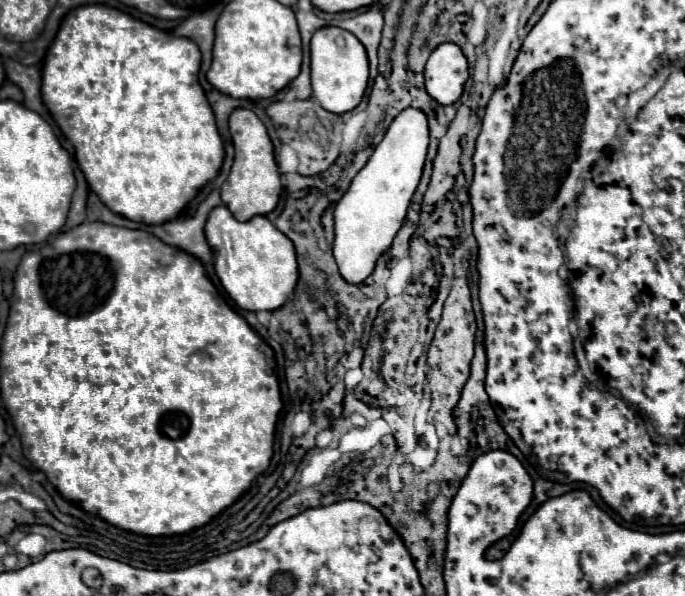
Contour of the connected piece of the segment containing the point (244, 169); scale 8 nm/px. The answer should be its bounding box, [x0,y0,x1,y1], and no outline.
[222,108,282,222]

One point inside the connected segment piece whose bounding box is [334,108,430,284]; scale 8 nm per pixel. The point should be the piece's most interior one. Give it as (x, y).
(368, 216)

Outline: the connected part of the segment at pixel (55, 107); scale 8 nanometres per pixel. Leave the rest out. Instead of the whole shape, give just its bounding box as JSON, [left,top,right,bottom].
[42,4,226,224]

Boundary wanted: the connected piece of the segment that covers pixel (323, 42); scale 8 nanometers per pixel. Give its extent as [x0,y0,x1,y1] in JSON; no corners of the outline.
[310,26,370,114]

